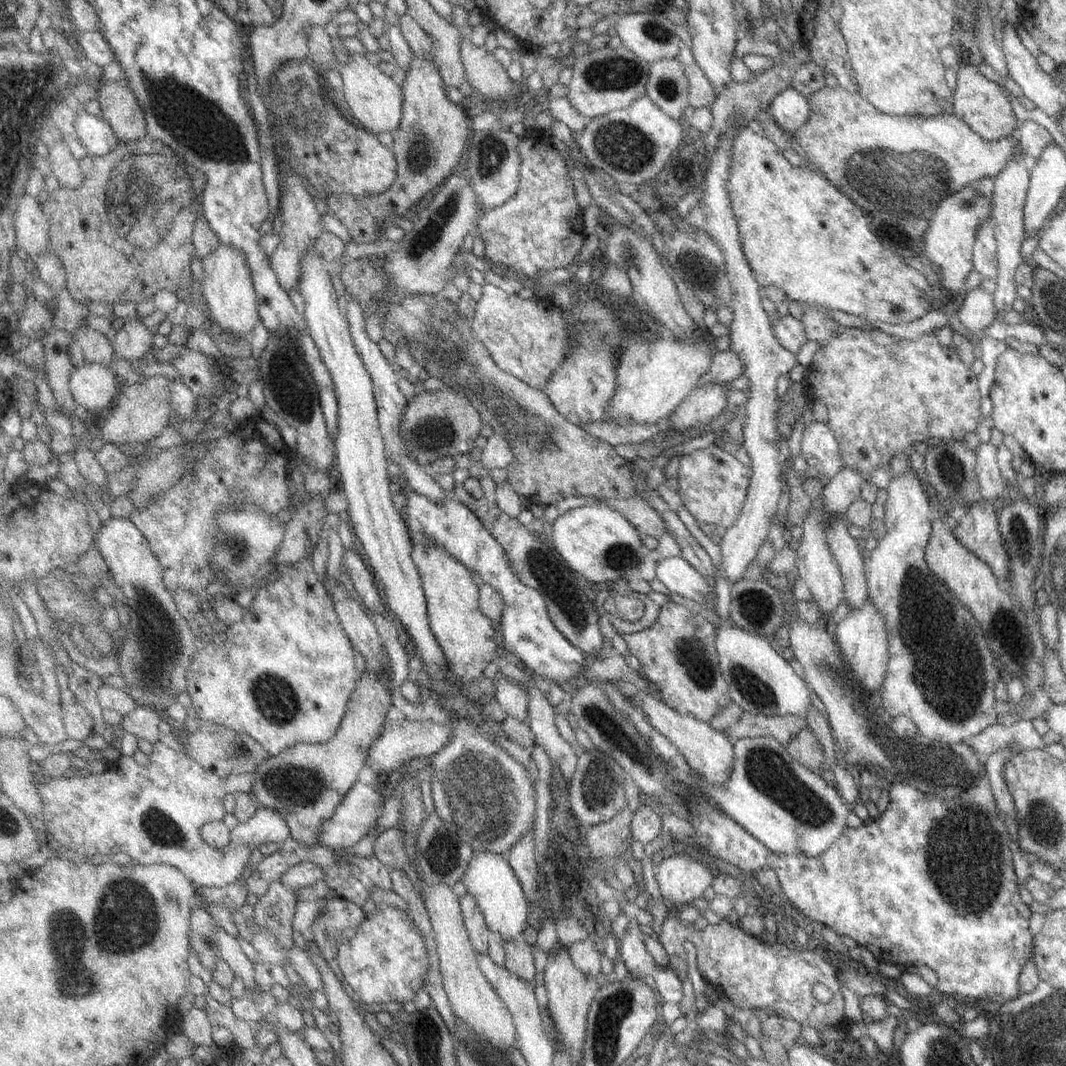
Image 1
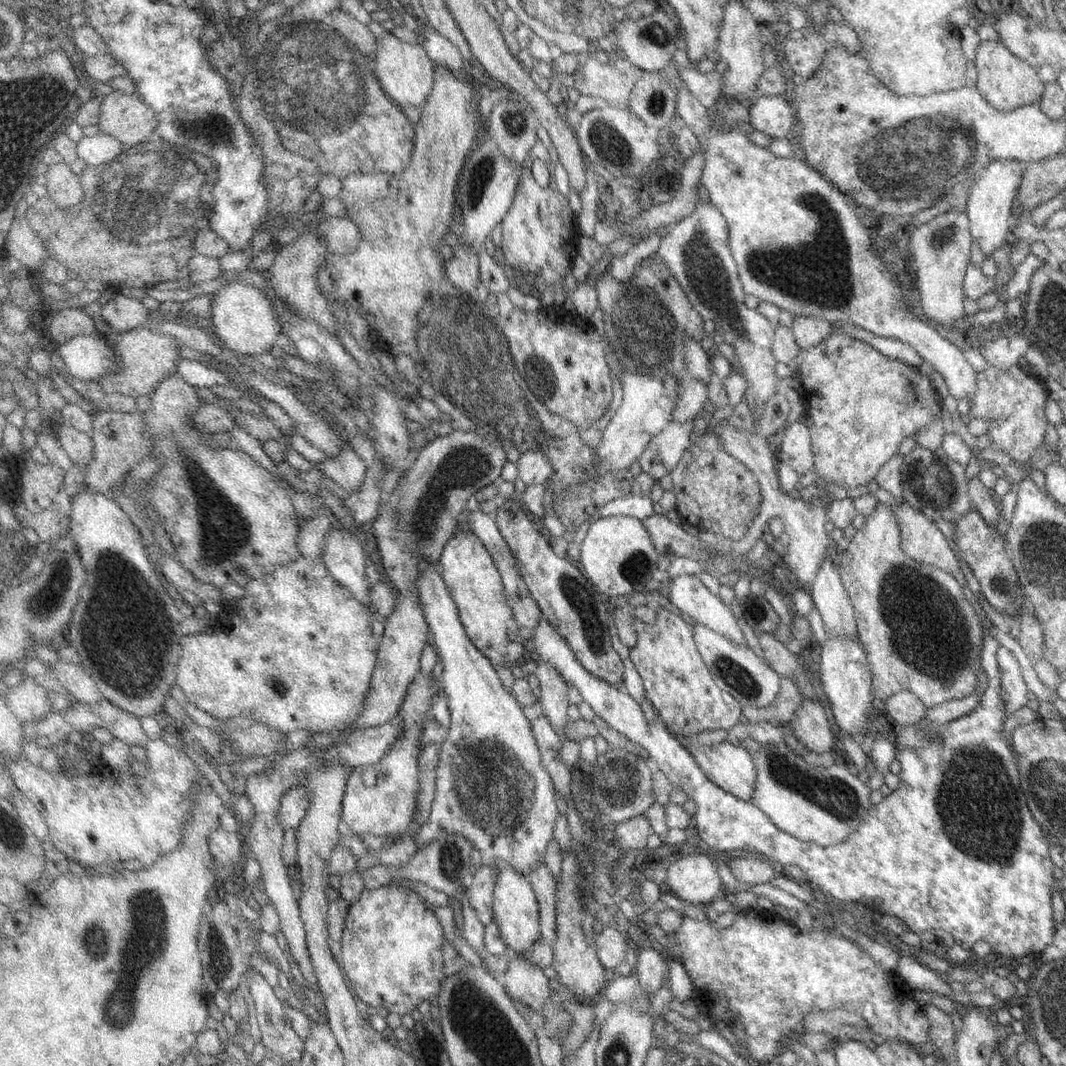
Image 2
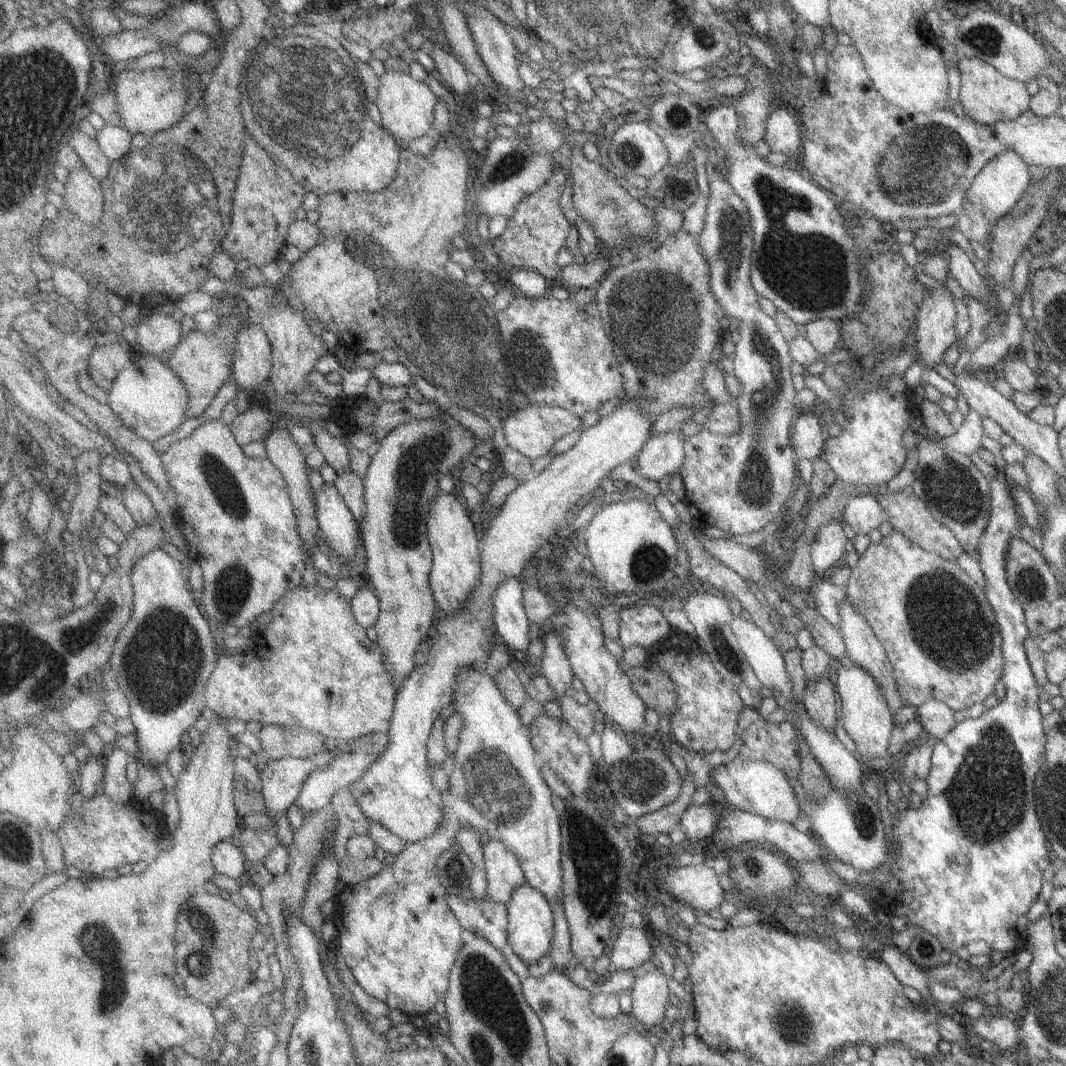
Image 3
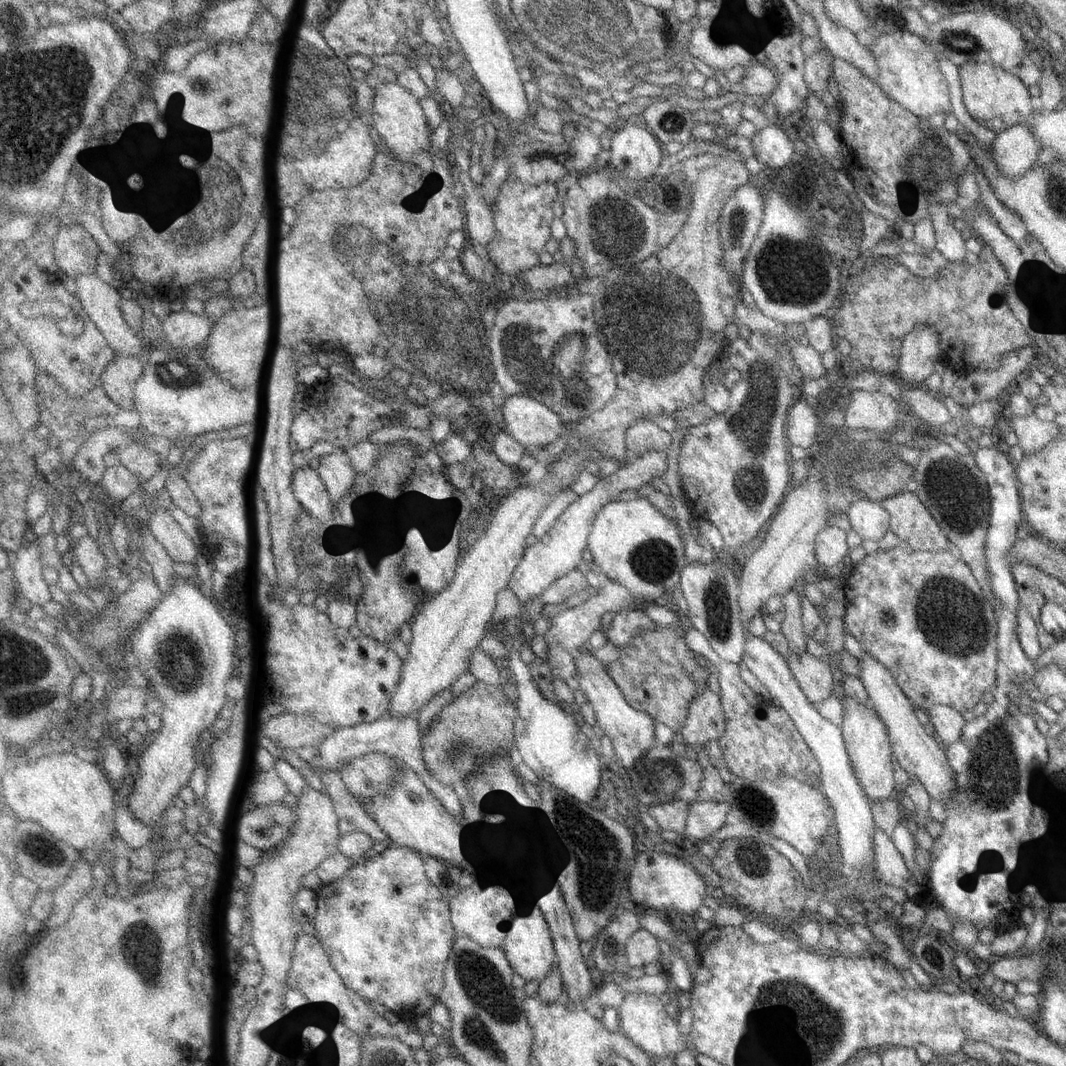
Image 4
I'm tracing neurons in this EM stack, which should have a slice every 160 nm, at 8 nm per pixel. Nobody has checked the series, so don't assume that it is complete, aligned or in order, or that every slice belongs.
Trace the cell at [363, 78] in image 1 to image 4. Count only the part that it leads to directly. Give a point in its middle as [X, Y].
[400, 119]

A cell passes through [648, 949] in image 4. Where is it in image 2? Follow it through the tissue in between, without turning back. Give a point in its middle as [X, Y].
[613, 944]

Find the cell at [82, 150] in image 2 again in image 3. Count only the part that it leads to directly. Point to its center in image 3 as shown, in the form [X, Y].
[116, 142]

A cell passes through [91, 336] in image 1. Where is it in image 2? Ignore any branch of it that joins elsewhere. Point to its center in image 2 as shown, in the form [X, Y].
[69, 323]

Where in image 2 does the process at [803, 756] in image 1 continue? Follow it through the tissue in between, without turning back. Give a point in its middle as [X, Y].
[810, 725]

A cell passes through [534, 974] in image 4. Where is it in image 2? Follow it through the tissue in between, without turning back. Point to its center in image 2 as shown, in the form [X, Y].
[515, 906]

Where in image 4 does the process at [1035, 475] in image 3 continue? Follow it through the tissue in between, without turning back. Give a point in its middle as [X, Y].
[1033, 434]

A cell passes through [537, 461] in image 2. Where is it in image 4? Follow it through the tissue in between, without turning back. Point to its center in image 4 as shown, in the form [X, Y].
[533, 424]

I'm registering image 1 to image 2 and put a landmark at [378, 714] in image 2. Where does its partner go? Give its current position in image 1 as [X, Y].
[368, 727]

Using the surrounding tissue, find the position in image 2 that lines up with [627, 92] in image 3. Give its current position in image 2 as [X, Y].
[606, 81]

